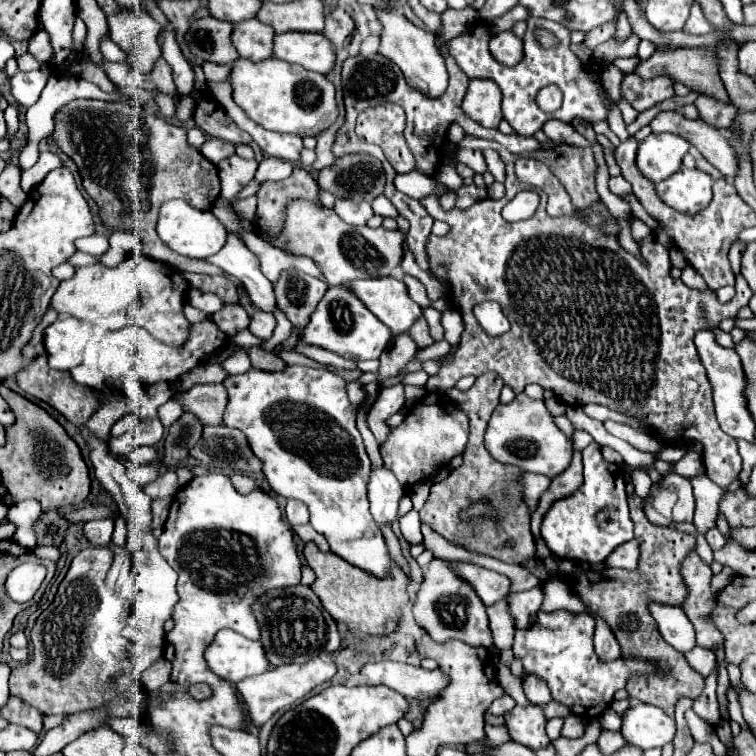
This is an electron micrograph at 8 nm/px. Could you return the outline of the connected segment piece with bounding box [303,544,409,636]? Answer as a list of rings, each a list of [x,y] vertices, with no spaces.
[[[307,544],[303,548],[307,564],[315,572],[315,582],[311,584],[313,592],[321,598],[325,610],[337,620],[345,622],[349,630],[363,632],[367,636],[387,636],[395,632],[397,622],[401,618],[401,608],[407,604],[407,582],[409,578],[395,568],[395,576],[387,576],[387,580],[375,580],[375,576],[367,576],[367,572],[359,572],[359,568],[351,568],[343,558],[333,552],[321,552],[315,544]]]

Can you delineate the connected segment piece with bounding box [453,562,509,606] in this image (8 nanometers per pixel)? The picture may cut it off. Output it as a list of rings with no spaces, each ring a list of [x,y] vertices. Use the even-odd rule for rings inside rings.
[[[453,562],[453,568],[455,572],[459,572],[459,576],[471,582],[471,586],[475,588],[485,606],[499,602],[509,592],[509,580],[503,574],[465,562]]]

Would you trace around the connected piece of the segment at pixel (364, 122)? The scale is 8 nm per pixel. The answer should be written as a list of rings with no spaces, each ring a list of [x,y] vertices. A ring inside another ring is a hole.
[[[379,104],[359,114],[357,118],[357,136],[363,142],[373,142],[381,146],[385,158],[397,172],[415,170],[413,154],[403,136],[405,130],[405,112],[397,104]]]

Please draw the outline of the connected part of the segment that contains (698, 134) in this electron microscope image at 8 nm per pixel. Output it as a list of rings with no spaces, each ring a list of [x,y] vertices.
[[[661,112],[651,122],[651,128],[655,134],[671,132],[681,138],[685,138],[689,144],[693,144],[709,164],[713,164],[727,180],[735,176],[735,156],[729,148],[729,140],[715,132],[715,128],[707,128],[701,120],[689,120],[681,116],[679,112]]]

